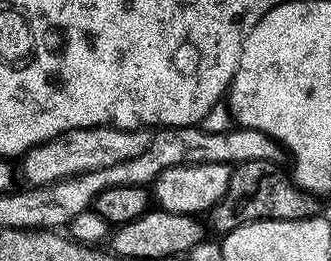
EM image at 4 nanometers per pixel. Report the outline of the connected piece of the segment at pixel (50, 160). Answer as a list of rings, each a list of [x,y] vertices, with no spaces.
[[[113,126],[74,128],[23,155],[24,174],[32,186],[49,186],[73,174],[85,174],[98,168],[110,168],[110,164],[122,164],[122,160],[134,160],[134,156],[146,152],[151,142],[152,134],[147,129],[119,130]]]

